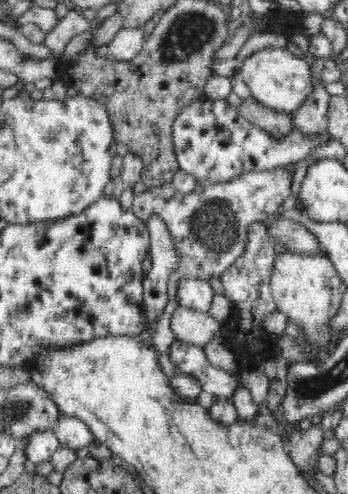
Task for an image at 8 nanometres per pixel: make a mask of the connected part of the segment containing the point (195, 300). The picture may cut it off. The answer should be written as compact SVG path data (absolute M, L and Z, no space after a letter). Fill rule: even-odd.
M181 277L175 287L174 299L183 307L206 311L211 305L213 293L208 280L200 277Z

